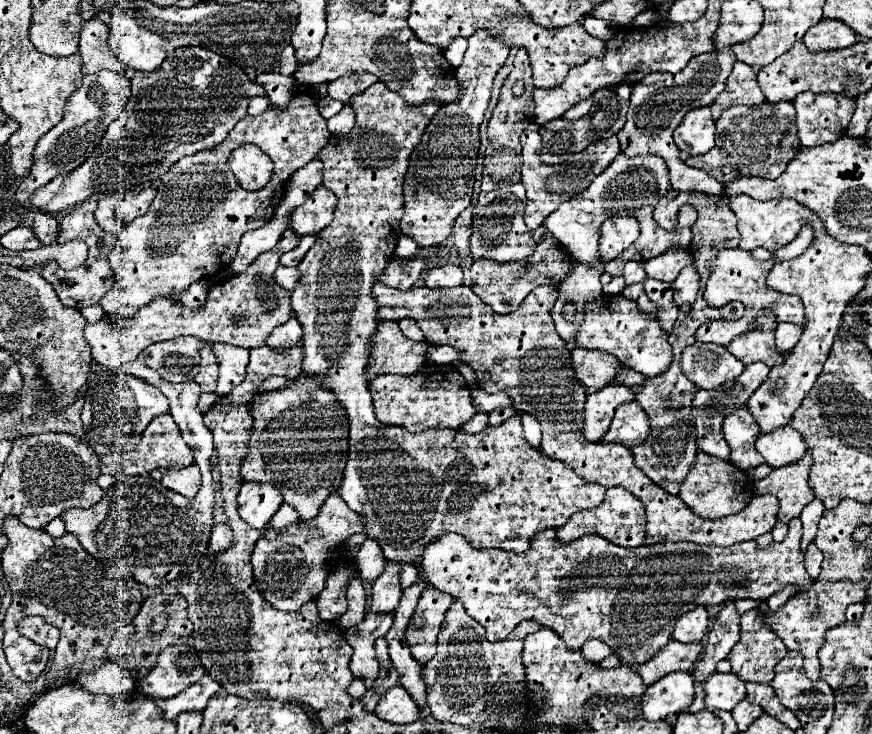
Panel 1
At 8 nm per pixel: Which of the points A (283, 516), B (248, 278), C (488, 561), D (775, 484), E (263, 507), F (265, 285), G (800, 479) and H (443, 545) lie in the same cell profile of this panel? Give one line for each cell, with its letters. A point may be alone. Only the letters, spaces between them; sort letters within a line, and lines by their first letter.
A
B F
C H
D G
E

